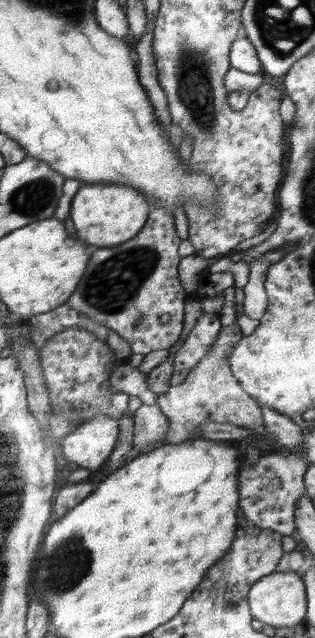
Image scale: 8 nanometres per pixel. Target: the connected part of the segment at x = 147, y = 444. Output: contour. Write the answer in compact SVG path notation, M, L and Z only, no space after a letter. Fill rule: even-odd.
M143 404L133 414L133 448L127 452L127 461L135 459L137 455L150 452L163 446L169 418L161 412L156 404Z

